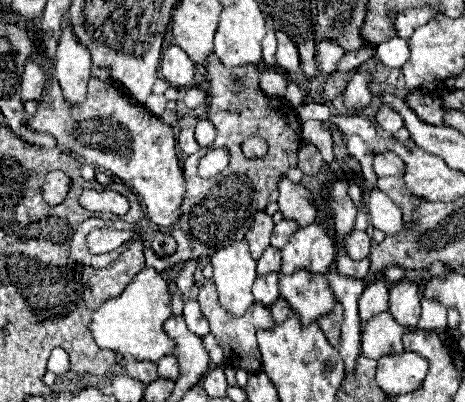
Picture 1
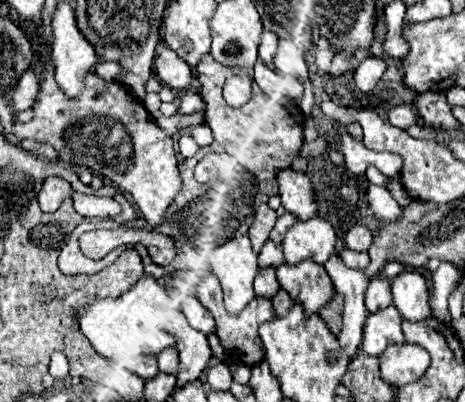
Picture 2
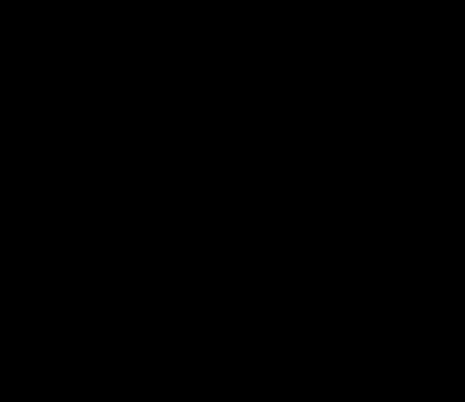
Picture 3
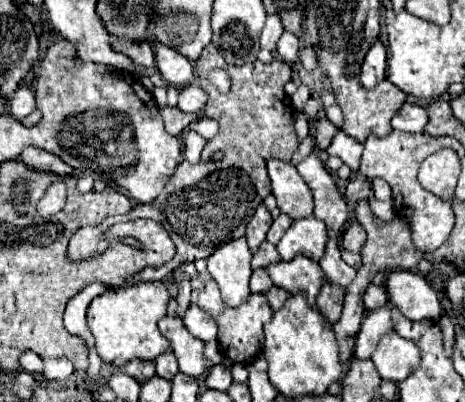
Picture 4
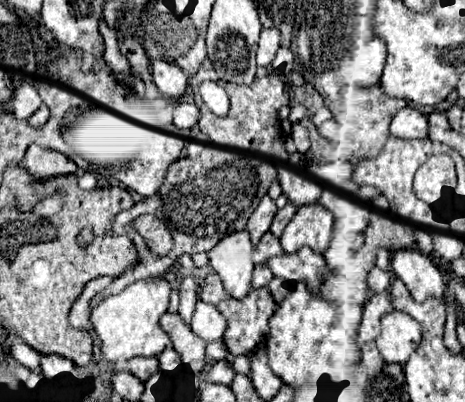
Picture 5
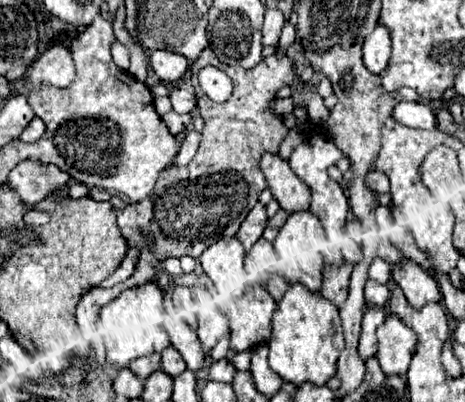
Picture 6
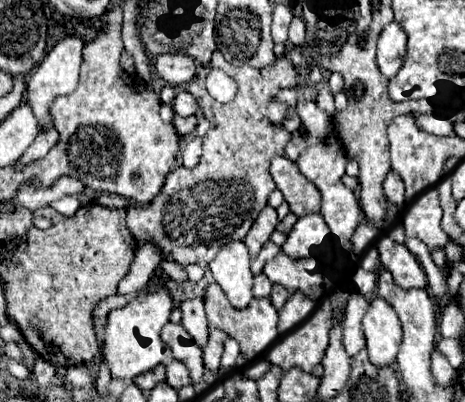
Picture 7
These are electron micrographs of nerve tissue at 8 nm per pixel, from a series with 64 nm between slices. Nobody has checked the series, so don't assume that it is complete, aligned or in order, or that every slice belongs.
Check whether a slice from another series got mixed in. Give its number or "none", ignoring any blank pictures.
none

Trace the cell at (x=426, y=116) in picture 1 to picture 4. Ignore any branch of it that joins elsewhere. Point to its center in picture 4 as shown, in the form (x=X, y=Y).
(x=441, y=118)

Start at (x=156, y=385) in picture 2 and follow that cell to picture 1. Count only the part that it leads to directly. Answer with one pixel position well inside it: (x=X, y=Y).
(x=156, y=393)

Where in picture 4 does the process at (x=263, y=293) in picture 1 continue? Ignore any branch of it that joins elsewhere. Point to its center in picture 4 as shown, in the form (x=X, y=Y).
(x=261, y=282)

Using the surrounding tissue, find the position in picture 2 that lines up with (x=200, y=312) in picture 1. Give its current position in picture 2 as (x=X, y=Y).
(x=202, y=307)

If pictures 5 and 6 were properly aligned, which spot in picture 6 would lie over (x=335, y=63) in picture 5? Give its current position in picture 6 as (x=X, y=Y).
(x=336, y=46)

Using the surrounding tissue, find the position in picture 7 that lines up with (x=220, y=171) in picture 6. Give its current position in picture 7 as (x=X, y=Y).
(x=229, y=176)

